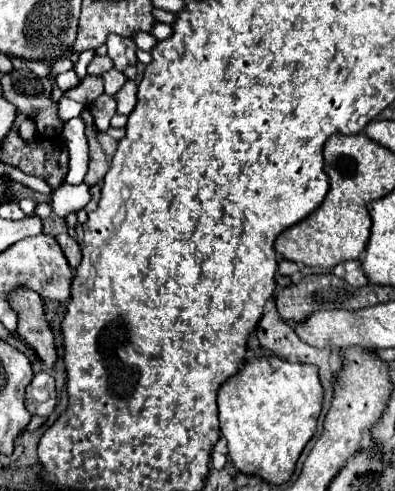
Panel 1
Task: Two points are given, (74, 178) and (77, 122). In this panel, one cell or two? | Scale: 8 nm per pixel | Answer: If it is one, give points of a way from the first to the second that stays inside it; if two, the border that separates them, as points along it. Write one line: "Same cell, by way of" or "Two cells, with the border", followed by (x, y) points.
Same cell, by way of (78, 150)

